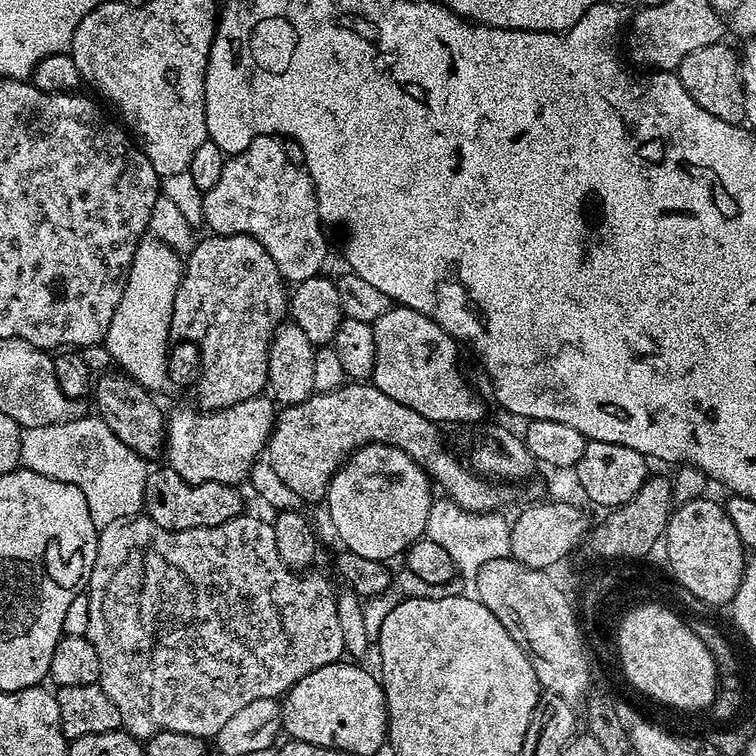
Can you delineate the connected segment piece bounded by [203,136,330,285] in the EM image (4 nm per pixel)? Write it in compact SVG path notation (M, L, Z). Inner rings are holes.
M259 136L236 156L228 156L222 166L222 174L204 197L204 224L209 233L217 236L242 234L262 242L266 254L274 258L285 281L298 285L306 278L321 275L322 258L329 255L325 229L320 222L316 191L311 178L301 165L290 162L283 152L280 140L275 136Z

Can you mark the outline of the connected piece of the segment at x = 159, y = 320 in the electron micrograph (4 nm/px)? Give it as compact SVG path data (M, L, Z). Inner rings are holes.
M155 238L141 240L130 266L126 290L122 290L122 302L118 302L118 310L114 310L114 318L110 318L110 330L102 341L113 361L149 390L166 382L172 336L170 318L174 314L174 294L178 294L181 275L181 253Z

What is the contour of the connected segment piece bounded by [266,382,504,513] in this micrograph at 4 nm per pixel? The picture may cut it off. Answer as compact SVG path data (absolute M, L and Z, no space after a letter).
M348 382L344 387L329 392L316 392L306 402L289 404L279 409L276 424L272 428L272 437L268 439L266 459L275 473L287 486L301 496L304 502L310 500L323 501L328 495L328 487L332 476L344 465L345 460L357 448L365 448L368 444L389 444L401 448L407 456L422 459L422 467L437 485L444 487L443 495L461 508L470 512L493 512L500 507L504 500L504 492L499 483L489 482L485 477L472 471L467 463L464 464L452 452L444 449L444 440L440 437L441 425L433 420L422 418L418 410L410 410L410 406L402 406L402 402L394 402L394 398L382 394L371 382Z

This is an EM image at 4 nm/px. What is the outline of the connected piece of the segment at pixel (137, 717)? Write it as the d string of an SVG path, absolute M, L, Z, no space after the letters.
M147 514L118 518L110 526L99 529L100 541L98 554L94 558L94 570L88 579L86 593L89 598L88 641L98 650L100 659L99 686L101 690L118 706L118 714L123 731L137 738L147 738L162 730L178 730L178 734L194 734L205 738L215 738L218 730L242 706L258 702L258 698L283 697L288 689L293 688L306 674L318 670L327 664L335 664L345 655L342 640L341 623L338 622L337 589L316 570L309 571L299 580L297 573L282 562L278 554L278 542L274 542L274 530L266 519L241 514L222 526L209 528L191 528L181 532L171 532Z

